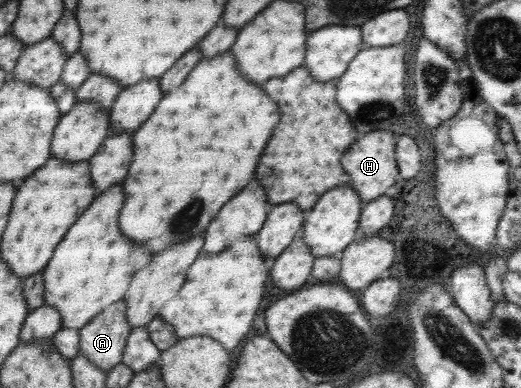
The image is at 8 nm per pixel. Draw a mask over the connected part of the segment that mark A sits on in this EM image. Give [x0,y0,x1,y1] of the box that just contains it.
[79,299,130,372]

